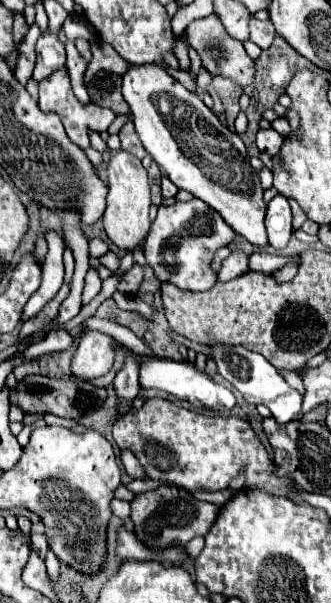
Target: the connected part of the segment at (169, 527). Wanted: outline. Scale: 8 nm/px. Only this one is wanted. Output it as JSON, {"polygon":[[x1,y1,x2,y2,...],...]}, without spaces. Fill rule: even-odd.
{"polygon":[[160,485,154,491,136,495,132,501,132,513,130,513,136,537,140,537,140,541,146,541,150,549,168,547,174,541,180,541,182,545,186,545,196,535,206,535,212,523,216,521,216,517,218,517,216,505,198,501,186,489,178,489,170,485]]}

